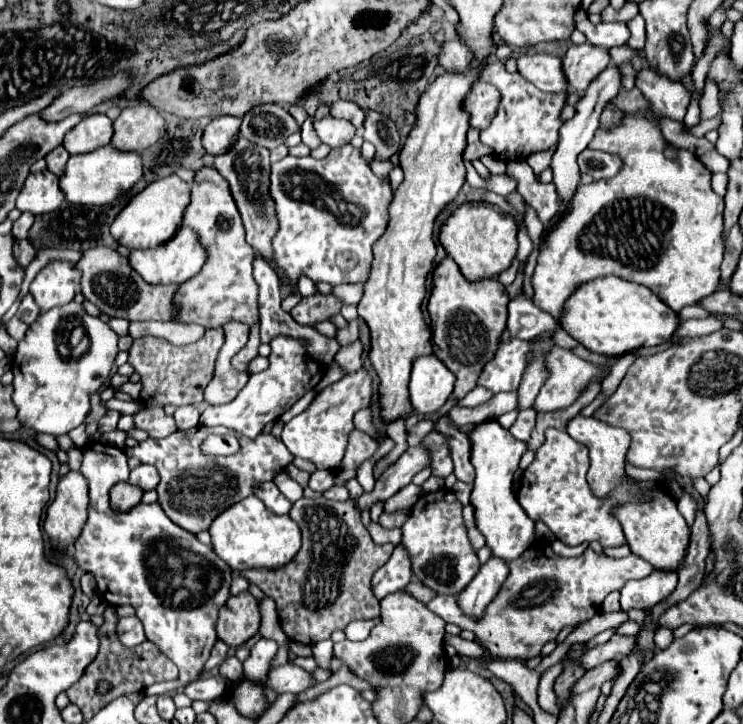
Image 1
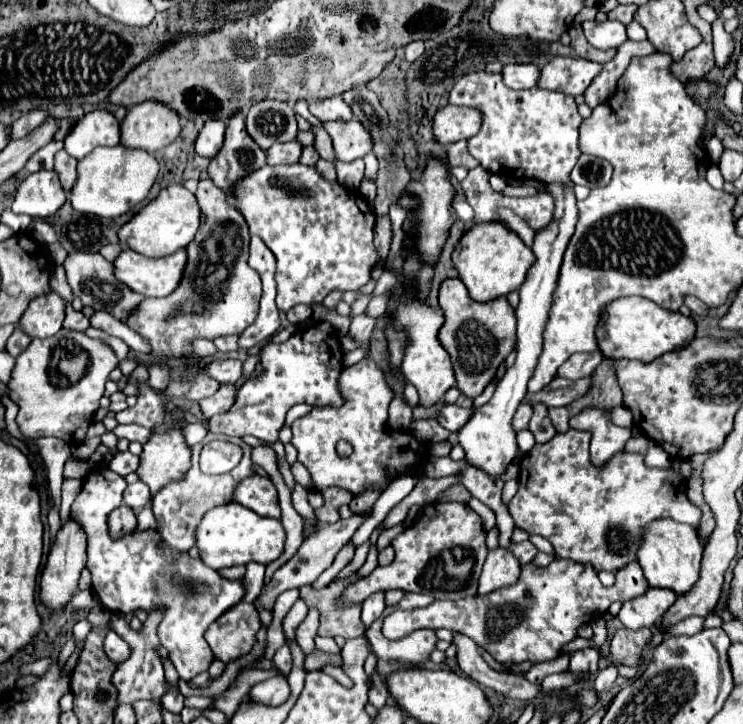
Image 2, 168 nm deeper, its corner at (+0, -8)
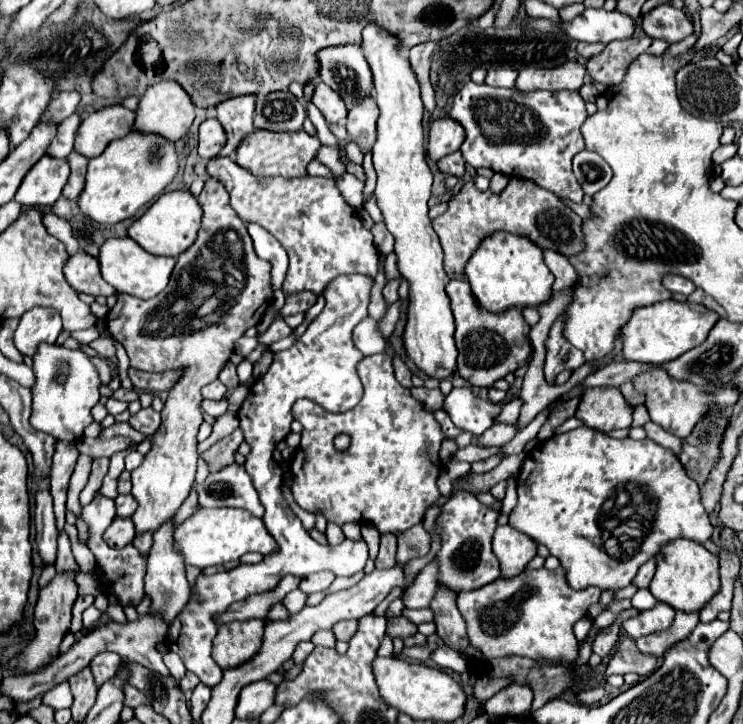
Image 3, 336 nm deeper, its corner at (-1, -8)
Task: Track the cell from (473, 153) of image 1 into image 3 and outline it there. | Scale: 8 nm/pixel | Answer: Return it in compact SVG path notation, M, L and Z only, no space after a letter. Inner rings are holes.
M453 152L453 154L445 156L445 158L441 158L441 160L437 162L437 166L439 166L439 170L441 170L445 176L463 178L463 174L465 174L465 160L463 160L461 152Z

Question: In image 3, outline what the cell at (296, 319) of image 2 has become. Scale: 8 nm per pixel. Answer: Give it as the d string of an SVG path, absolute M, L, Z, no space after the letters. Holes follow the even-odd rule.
M297 292L295 296L287 296L287 302L281 310L283 316L297 314L297 312L307 312L315 304L315 294L313 292Z

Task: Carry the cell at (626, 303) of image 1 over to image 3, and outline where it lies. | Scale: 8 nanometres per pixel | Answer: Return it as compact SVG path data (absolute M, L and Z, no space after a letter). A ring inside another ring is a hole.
M657 302L653 306L637 308L631 316L631 320L623 326L623 356L627 360L639 360L639 362L669 362L677 356L685 354L687 350L703 344L709 330L719 320L719 314L703 308L699 304L691 302Z

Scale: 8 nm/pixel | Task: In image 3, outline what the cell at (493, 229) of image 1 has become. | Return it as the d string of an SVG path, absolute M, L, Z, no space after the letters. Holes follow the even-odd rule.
M497 232L489 240L483 240L479 250L471 256L465 268L465 276L477 296L479 306L489 312L505 312L509 308L539 306L553 294L555 276L545 266L543 250L523 236L507 236L507 232Z

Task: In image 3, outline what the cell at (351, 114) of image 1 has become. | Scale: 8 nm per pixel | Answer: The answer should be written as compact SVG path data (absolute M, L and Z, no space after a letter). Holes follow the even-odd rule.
M323 82L315 86L313 104L323 112L329 124L341 124L347 118L347 108L343 104L343 98L337 92L333 92L333 88L327 88L327 84Z

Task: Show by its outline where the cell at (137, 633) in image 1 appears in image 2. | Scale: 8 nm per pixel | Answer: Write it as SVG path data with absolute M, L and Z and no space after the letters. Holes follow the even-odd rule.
M114 630L108 632L104 648L106 648L106 656L112 662L122 662L122 660L126 660L126 656L130 656L130 646L122 640L122 636L116 636Z

